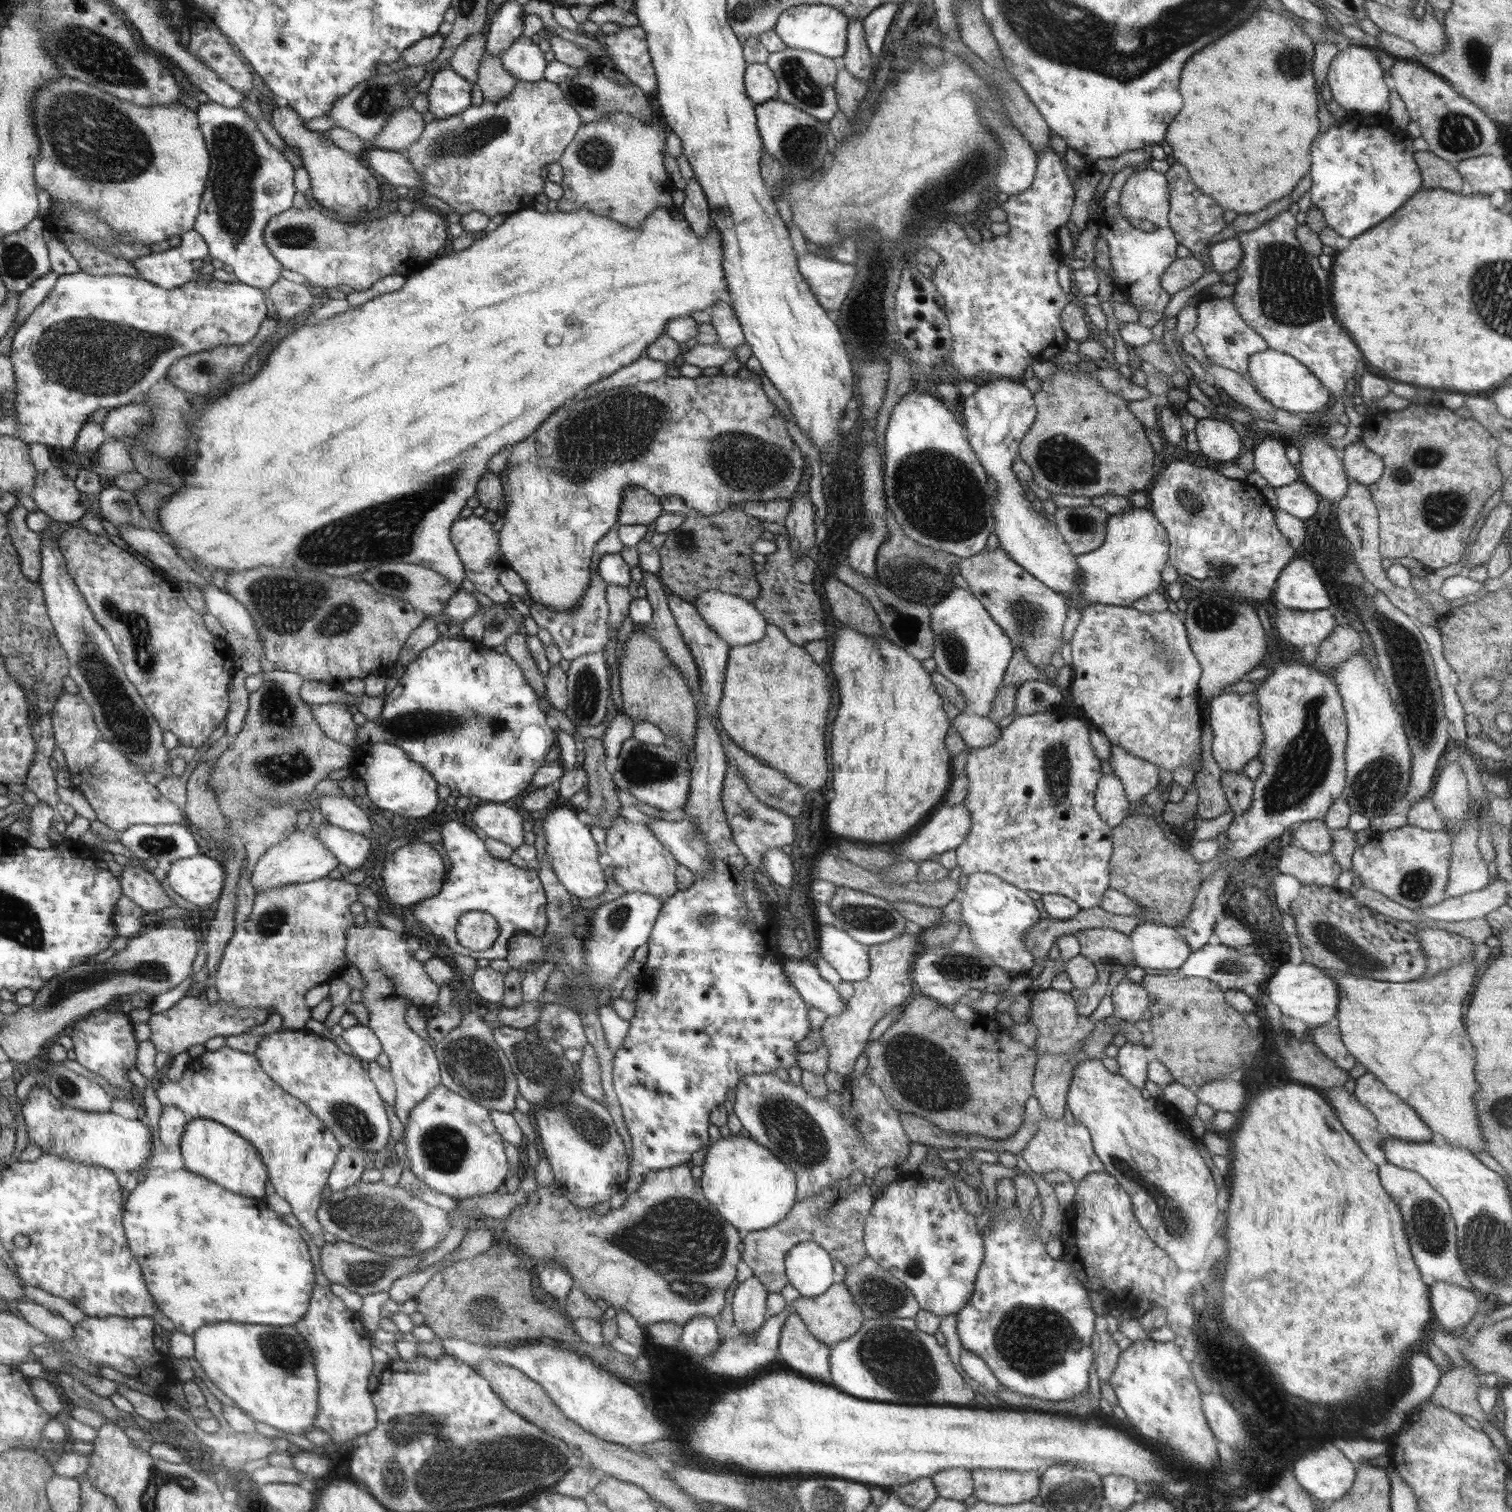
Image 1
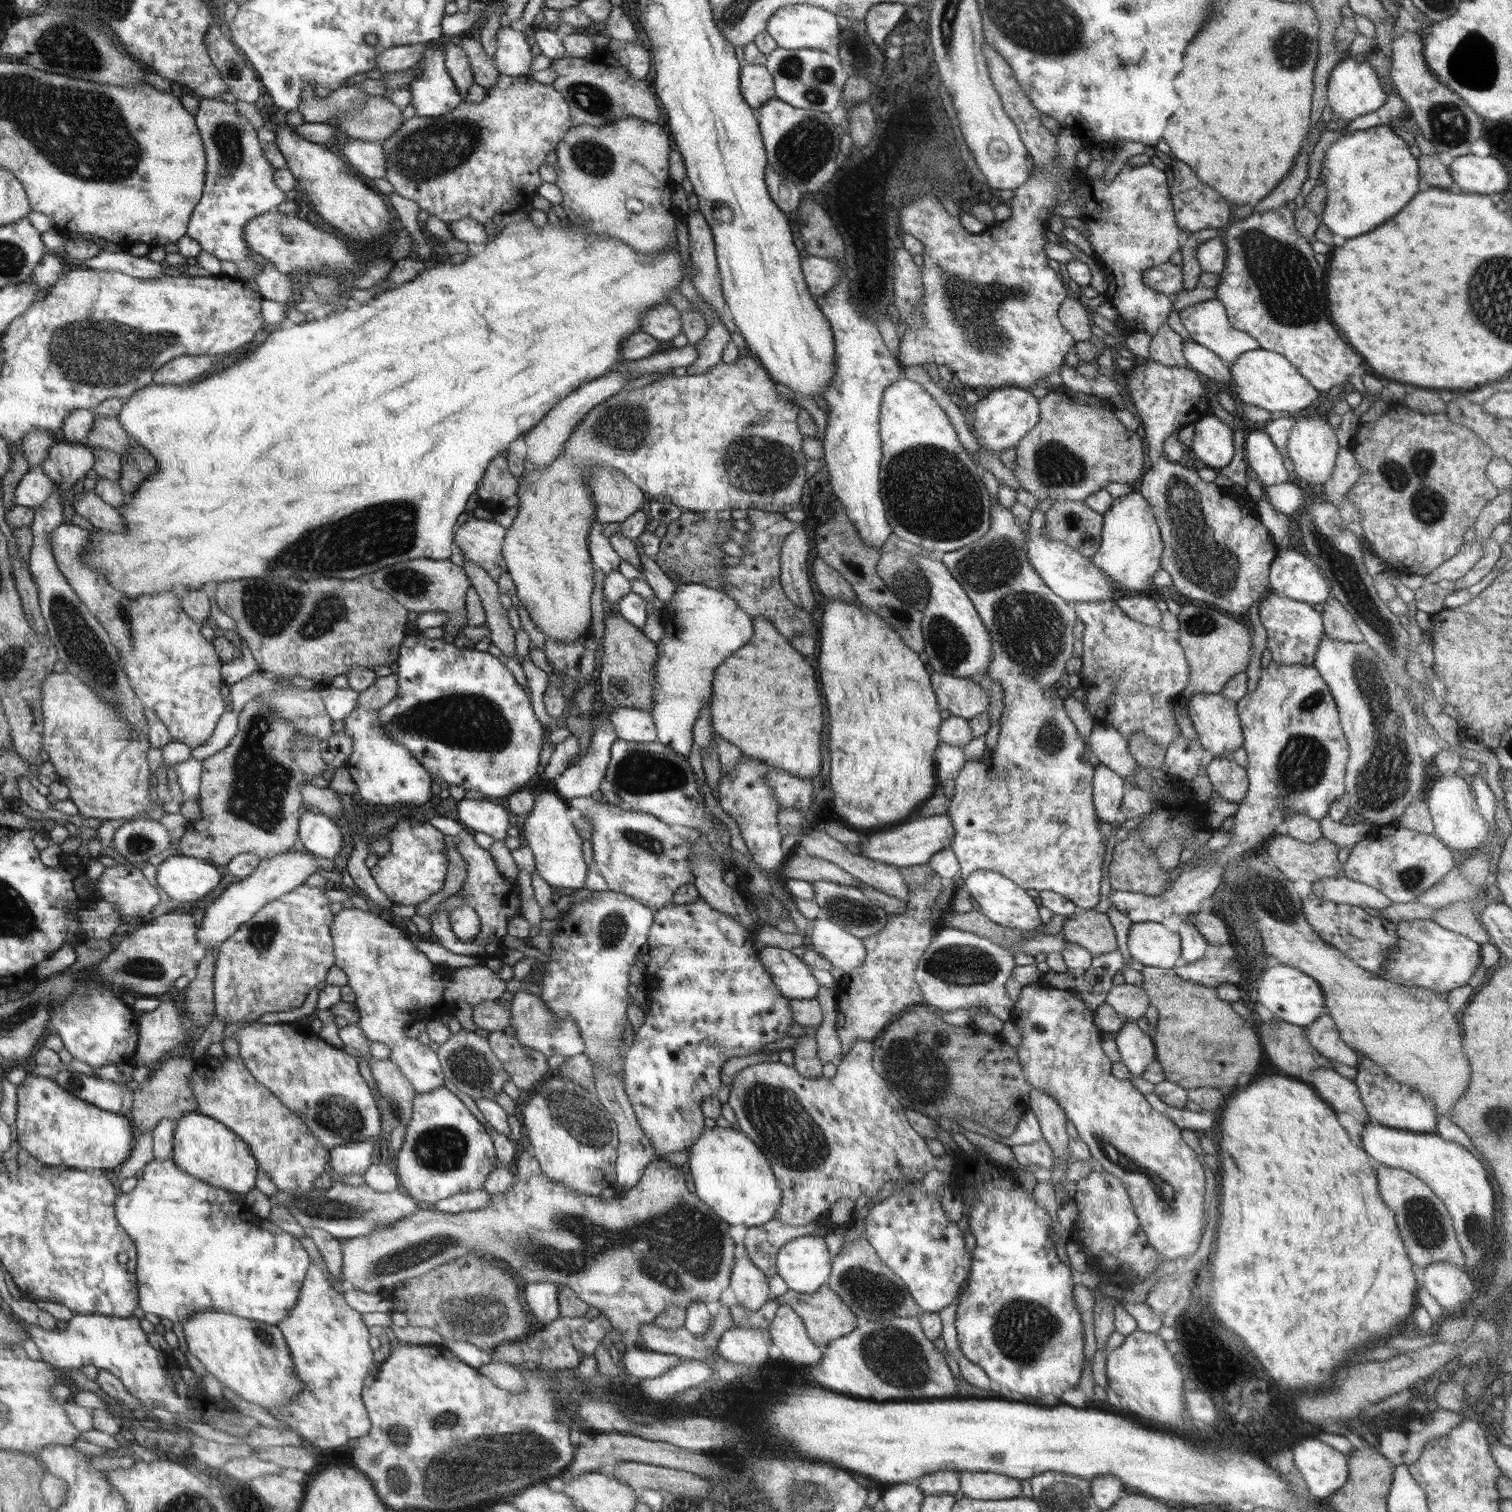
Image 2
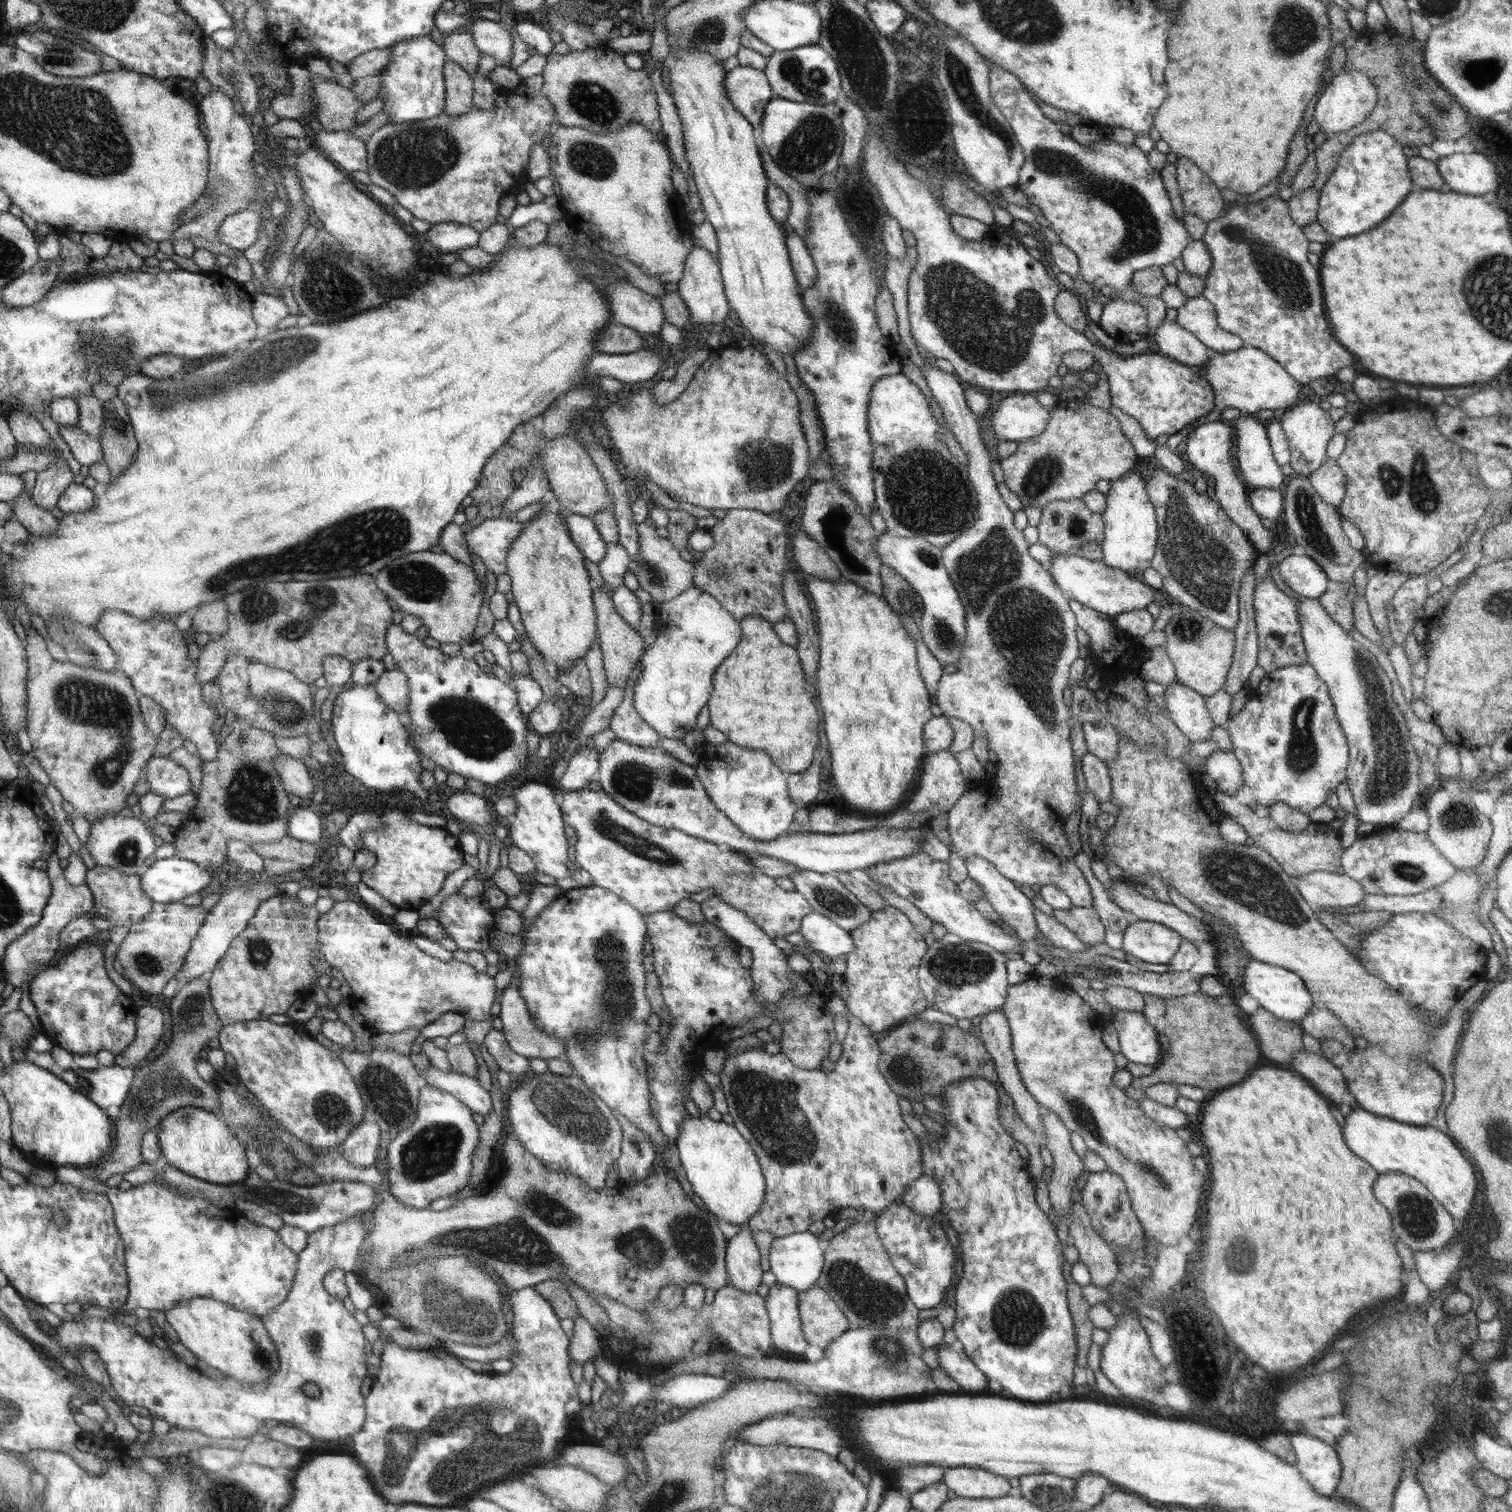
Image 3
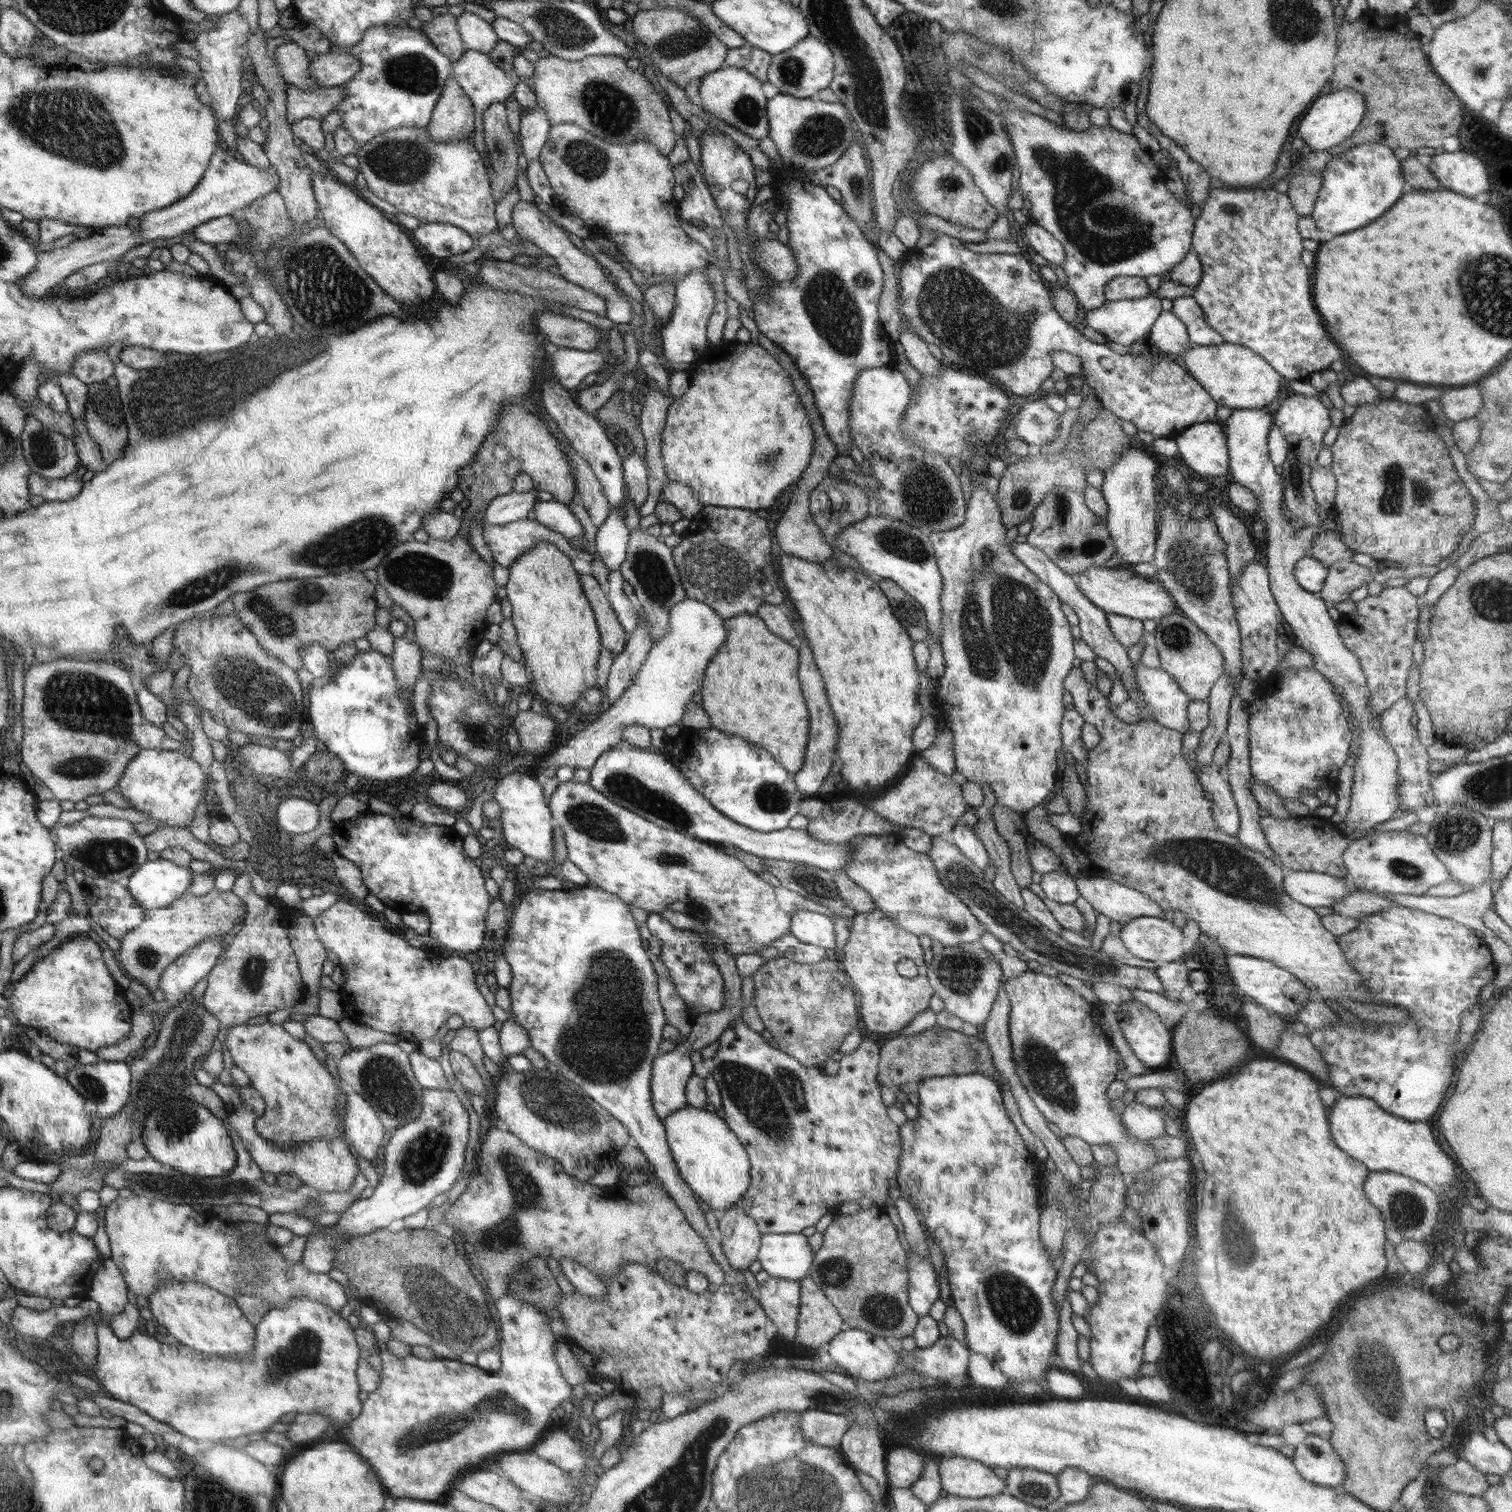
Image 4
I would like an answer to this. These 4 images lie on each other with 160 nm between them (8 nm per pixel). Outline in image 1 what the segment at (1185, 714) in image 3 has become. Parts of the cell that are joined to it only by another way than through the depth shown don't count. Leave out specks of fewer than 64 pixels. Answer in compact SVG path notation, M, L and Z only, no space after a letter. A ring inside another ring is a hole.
M1255 692L1221 694L1209 702L1205 725L1211 728L1211 753L1224 772L1244 773L1246 763L1254 758L1263 743L1263 732L1259 721L1259 704Z

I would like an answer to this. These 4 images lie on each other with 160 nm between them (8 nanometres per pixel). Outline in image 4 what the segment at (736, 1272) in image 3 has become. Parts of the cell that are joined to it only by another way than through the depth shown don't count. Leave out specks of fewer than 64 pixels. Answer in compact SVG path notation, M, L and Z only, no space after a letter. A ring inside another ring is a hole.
M741 1205L728 1207L718 1221L720 1244L728 1262L738 1271L748 1269L751 1262L758 1260L759 1248L762 1246L762 1232L754 1217L750 1216Z

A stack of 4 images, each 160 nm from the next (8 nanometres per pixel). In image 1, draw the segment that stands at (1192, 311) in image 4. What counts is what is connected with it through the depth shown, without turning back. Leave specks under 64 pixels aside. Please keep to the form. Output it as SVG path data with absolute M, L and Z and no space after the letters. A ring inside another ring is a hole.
M1206 295L1202 298L1198 303L1193 333L1200 339L1205 354L1212 362L1243 375L1248 374L1249 356L1269 349L1266 341L1241 319L1232 297Z

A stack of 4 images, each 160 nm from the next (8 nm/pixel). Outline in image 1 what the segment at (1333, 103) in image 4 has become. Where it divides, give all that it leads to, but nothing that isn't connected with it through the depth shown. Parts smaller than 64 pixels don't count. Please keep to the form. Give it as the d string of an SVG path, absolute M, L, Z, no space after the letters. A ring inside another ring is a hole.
M1368 46L1342 47L1334 61L1330 62L1326 80L1332 91L1332 99L1346 111L1374 112L1385 115L1390 108L1391 88L1387 86L1386 71L1382 69L1379 58L1372 54Z

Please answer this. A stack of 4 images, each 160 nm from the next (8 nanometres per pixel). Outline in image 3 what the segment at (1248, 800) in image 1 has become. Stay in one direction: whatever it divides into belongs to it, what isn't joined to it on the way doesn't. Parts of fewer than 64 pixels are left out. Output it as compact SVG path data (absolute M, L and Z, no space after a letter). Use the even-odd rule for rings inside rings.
M1230 750L1213 752L1205 760L1205 772L1216 781L1217 790L1236 796L1245 784L1237 756Z

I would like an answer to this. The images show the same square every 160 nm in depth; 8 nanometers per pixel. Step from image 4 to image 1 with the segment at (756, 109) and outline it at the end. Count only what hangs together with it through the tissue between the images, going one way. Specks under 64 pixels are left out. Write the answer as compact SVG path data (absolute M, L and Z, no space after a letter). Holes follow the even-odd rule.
M749 64L746 80L748 97L756 105L772 100L779 93L779 80L766 64Z

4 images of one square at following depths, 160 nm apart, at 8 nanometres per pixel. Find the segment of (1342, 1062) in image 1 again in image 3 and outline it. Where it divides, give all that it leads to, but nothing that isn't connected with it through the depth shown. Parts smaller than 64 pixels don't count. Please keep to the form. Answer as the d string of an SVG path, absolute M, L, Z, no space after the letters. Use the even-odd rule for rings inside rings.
M1313 1006L1308 1016L1298 1024L1304 1034L1314 1037L1320 1043L1324 1042L1324 1039L1334 1039L1344 1044L1348 1050L1354 1047L1355 1038L1350 1034L1350 1030L1326 1007Z

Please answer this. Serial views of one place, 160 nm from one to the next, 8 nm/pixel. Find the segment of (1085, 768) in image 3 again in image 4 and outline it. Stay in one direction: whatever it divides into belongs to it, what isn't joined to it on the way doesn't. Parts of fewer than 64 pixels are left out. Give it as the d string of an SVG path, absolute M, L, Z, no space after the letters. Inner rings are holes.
M1068 707L1064 711L1060 725L1061 748L1063 748L1064 752L1070 752L1075 760L1079 760L1082 764L1085 764L1089 755L1089 750L1085 747L1081 737L1081 728L1084 723L1084 717L1077 709L1075 707Z

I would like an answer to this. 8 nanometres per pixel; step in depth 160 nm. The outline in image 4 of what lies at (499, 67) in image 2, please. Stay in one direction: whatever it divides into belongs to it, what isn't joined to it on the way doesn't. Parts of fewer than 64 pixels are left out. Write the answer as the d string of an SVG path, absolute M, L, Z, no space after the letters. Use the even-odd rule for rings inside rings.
M463 11L456 17L456 26L465 50L475 50L489 55L499 41L492 24L472 12Z

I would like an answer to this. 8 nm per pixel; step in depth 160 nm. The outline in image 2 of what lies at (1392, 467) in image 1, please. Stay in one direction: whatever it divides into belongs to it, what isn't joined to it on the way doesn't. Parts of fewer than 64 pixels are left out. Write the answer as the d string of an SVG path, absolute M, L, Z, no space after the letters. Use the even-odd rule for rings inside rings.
M1402 403L1395 404L1390 409L1390 412L1386 412L1386 414L1383 414L1374 422L1368 422L1365 425L1359 424L1355 435L1356 442L1354 442L1352 452L1359 466L1363 468L1363 471L1361 472L1360 478L1350 487L1347 497L1360 511L1362 535L1364 535L1364 540L1366 540L1369 553L1375 554L1387 566L1390 566L1395 571L1398 570L1401 574L1407 573L1423 577L1431 574L1438 566L1441 566L1458 554L1458 551L1460 551L1460 548L1465 542L1464 532L1475 524L1483 508L1499 495L1497 488L1486 476L1488 463L1495 456L1494 451L1489 446L1486 446L1475 432L1468 430L1468 428L1461 424L1450 422L1445 412L1421 413L1404 406Z

